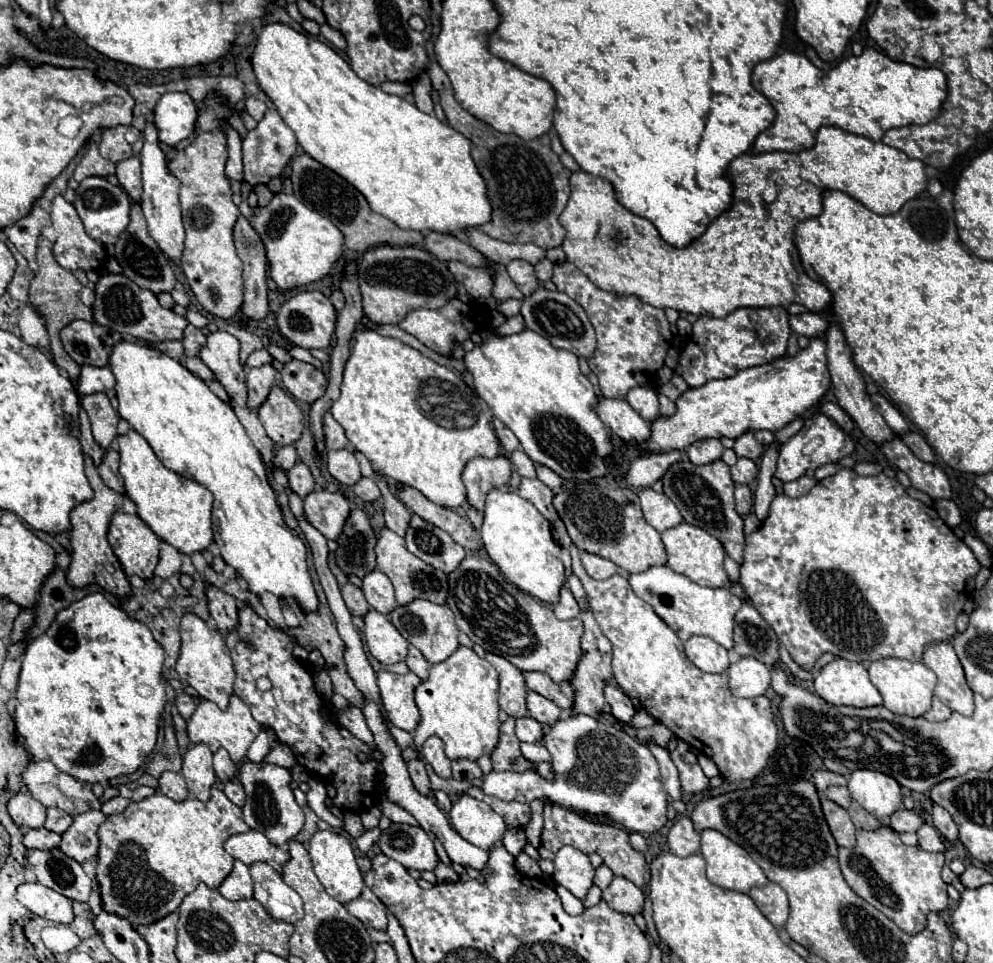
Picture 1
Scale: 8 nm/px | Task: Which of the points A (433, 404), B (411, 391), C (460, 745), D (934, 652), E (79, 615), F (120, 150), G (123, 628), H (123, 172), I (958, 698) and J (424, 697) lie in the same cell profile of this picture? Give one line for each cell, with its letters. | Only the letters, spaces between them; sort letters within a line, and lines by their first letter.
A B
C J
D I
E G
F
H

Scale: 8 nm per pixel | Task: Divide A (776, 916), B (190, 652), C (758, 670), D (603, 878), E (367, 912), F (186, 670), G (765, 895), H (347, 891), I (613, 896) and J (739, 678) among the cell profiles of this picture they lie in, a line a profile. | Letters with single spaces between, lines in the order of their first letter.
A G
B F
C J
D
E
H
I

